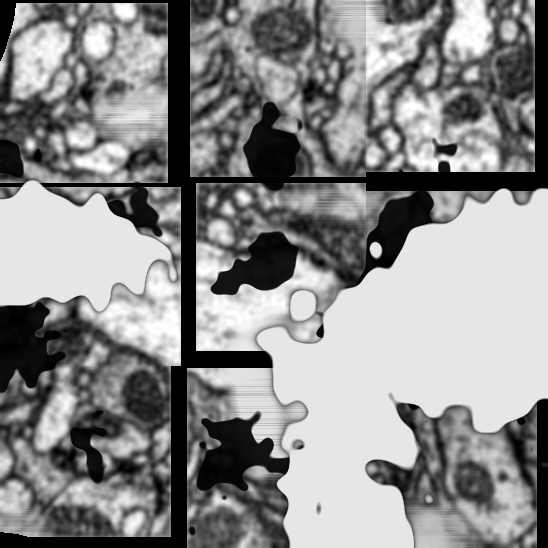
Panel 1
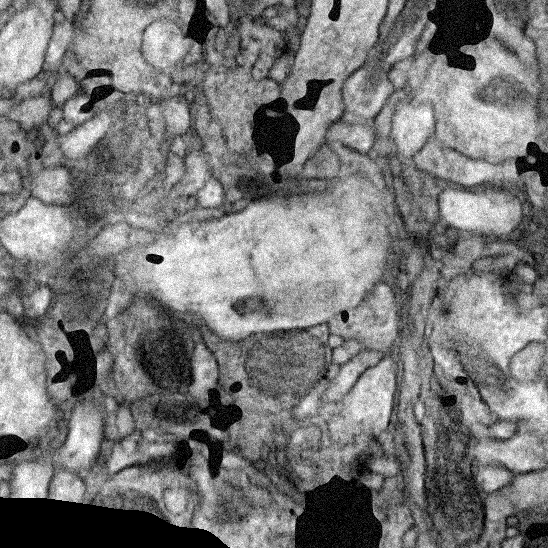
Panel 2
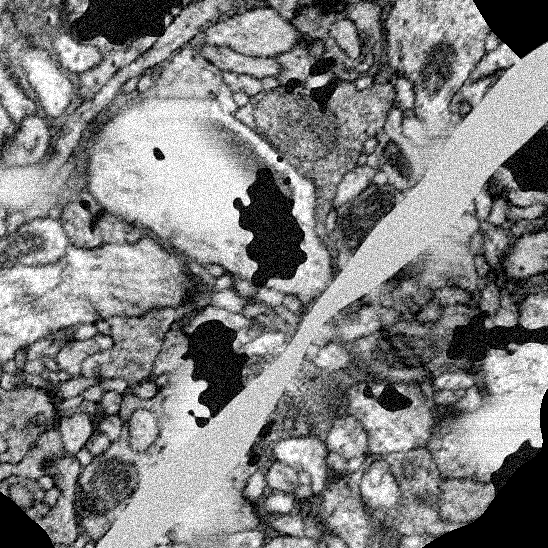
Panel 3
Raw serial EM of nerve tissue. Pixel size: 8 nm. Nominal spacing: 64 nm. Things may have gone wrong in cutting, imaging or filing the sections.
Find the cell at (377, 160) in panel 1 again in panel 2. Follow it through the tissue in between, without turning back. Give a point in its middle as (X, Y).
(365, 93)

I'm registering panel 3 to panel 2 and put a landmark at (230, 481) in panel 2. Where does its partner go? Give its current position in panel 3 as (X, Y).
(420, 85)

